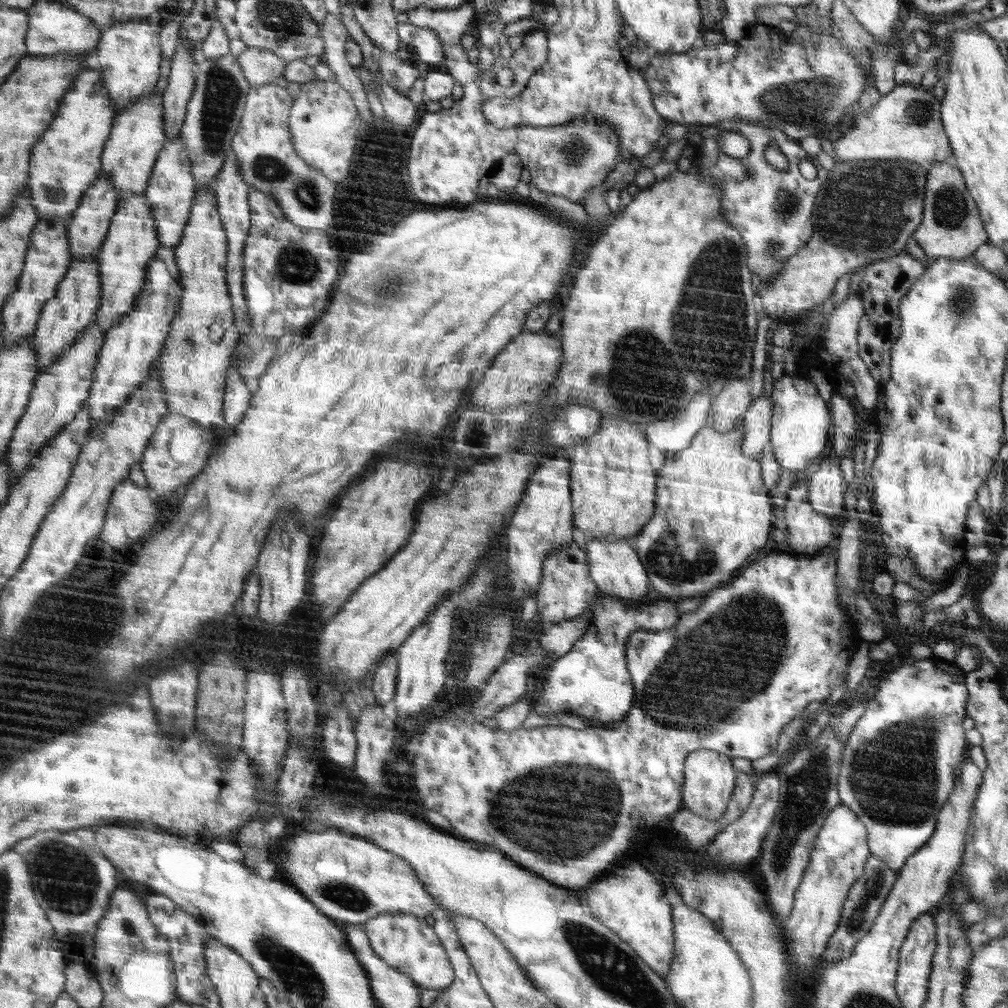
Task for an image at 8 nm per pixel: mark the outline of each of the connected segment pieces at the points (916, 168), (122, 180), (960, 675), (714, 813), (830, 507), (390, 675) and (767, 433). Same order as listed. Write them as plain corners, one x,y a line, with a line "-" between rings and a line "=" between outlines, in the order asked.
899,160
848,161
837,163
829,171
824,188
817,194
818,206
813,206
814,218
818,218
818,230
810,237
810,246
790,258
778,274
759,292
759,304
769,316
794,316
796,310
808,310
832,295
834,282
846,273
870,266
872,263
900,255
910,234
924,220
924,200
929,184
927,167
918,163
=
158,87
155,88
152,94
140,97
140,100
121,110
121,112
122,114
117,116
115,129
106,146
103,158
104,172
109,176
110,180
113,180
116,192
120,196
119,206
122,199
136,195
146,195
151,186
155,166
168,144
166,140
168,138
168,134
166,134
166,122
164,122
165,97
161,95
161,90
=
924,658
912,662
912,664
904,664
900,668
896,668
886,680
880,682
876,696
870,699
868,706
862,716
855,722
847,742
843,750
841,770
839,770
839,786
841,802
849,806
862,819
864,825
868,828
869,846
872,856
879,856
883,863
892,869
896,874
904,868
905,862
912,857
918,849
928,844
930,837
936,832
937,821
940,819
942,805
949,800
954,788
954,780
956,780
956,766
964,760
964,750
966,750
966,738
964,738
964,728
962,728
962,720
966,718
967,700
969,700
969,689
967,686
967,674
962,672
961,668
952,666
950,662
944,660
934,660
934,658
=
698,749
690,753
685,764
686,782
683,794
684,808
690,809
695,815
717,821
725,813
729,798
737,786
736,770
732,768
732,760
725,754
708,749
=
821,460
818,471
808,477
809,501
815,511
826,514
838,514
844,508
844,478
840,464
834,460
=
392,649
386,653
386,658
382,658
382,662
377,664
378,668
372,676
372,694
374,698
385,706
387,702
393,699
396,690
396,654
397,650
=
758,396
749,404
743,416
743,453
750,458
762,458
771,440
773,423
773,399
771,396

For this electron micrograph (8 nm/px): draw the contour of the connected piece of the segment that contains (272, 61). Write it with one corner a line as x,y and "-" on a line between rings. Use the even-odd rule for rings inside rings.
247,47
236,57
248,84
252,87
273,83
284,74
288,63
274,54
274,51
258,47

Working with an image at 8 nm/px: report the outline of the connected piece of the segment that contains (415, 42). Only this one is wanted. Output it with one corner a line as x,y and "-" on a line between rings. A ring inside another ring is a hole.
410,22
398,25
398,34
402,42
415,48
412,58
418,62
425,62
431,67
443,60
445,53
441,40
435,30
418,28

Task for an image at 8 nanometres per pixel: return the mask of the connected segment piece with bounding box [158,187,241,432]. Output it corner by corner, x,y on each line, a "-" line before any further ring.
212,187
197,190
185,234
174,250
185,290
173,330
158,362
162,366
163,383
167,388
166,402
169,402
171,412
194,419
210,432
224,426
222,396
225,395
226,371
232,366
241,337
241,331
236,327
225,271
229,255
227,232
215,198
217,195

